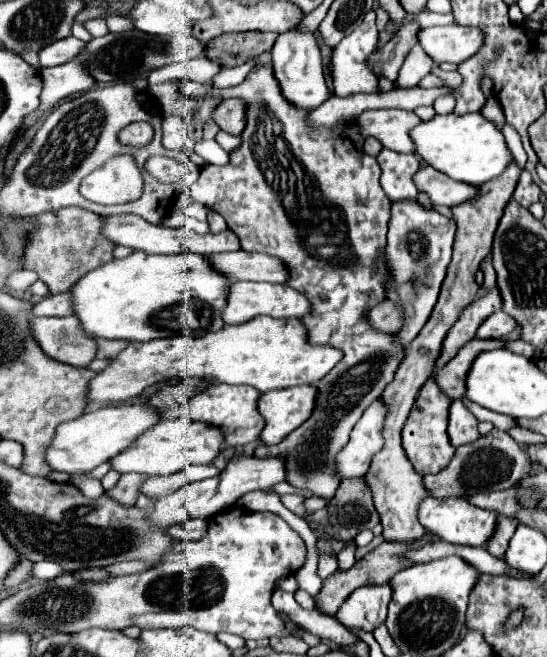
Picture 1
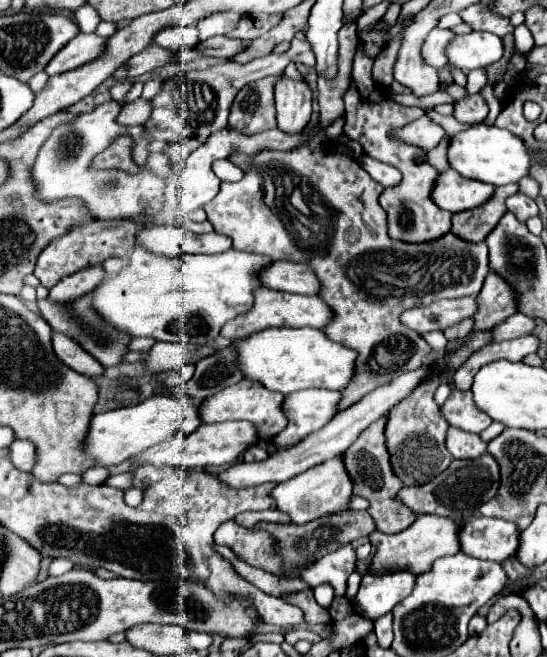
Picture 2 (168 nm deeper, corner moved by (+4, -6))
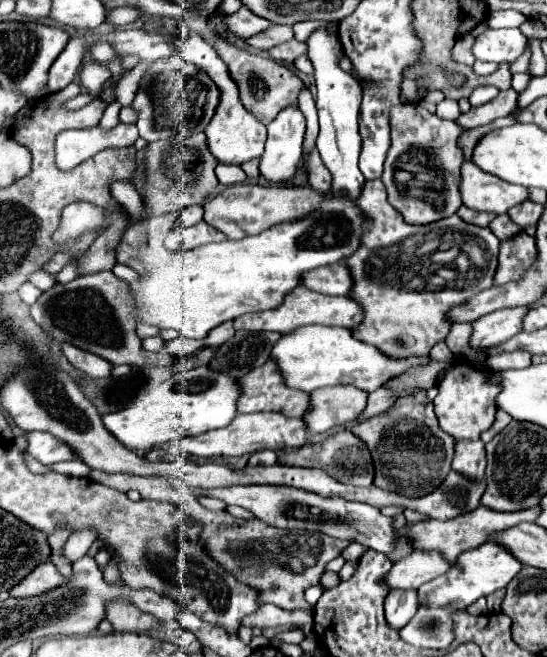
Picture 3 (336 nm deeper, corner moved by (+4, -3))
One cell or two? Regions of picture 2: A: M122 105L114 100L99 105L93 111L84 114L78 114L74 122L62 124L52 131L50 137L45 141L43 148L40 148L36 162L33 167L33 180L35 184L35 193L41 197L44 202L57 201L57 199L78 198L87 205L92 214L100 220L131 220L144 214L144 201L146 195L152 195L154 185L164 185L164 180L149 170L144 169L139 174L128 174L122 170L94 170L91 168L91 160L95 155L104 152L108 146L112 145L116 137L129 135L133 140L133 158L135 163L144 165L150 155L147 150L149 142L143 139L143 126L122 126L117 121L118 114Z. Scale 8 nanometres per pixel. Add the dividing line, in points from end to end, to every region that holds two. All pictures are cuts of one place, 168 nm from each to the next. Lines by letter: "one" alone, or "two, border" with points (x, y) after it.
A: one

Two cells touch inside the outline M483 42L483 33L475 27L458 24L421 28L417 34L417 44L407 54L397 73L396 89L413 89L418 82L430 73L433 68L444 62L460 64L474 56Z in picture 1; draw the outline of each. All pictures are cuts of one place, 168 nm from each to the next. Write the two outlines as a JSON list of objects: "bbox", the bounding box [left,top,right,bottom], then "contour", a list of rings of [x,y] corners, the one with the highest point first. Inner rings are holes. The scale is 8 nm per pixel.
[{"bbox":[417,24,483,65],"contour":[[[458,24],[421,28],[417,34],[417,44],[432,58],[436,65],[444,62],[460,64],[474,56],[483,42],[483,33],[475,27]]]},{"bbox":[395,44,436,89],"contour":[[[414,44],[402,62],[395,81],[396,89],[413,89],[436,66],[420,44]]]}]

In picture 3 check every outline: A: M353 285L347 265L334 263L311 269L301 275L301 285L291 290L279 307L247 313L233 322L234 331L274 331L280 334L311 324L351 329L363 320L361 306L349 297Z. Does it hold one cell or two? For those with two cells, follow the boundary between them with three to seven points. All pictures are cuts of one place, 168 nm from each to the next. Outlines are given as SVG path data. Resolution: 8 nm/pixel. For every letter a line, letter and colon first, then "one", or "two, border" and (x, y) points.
A: two, border (301, 285), (327, 295), (346, 295), (348, 297)

